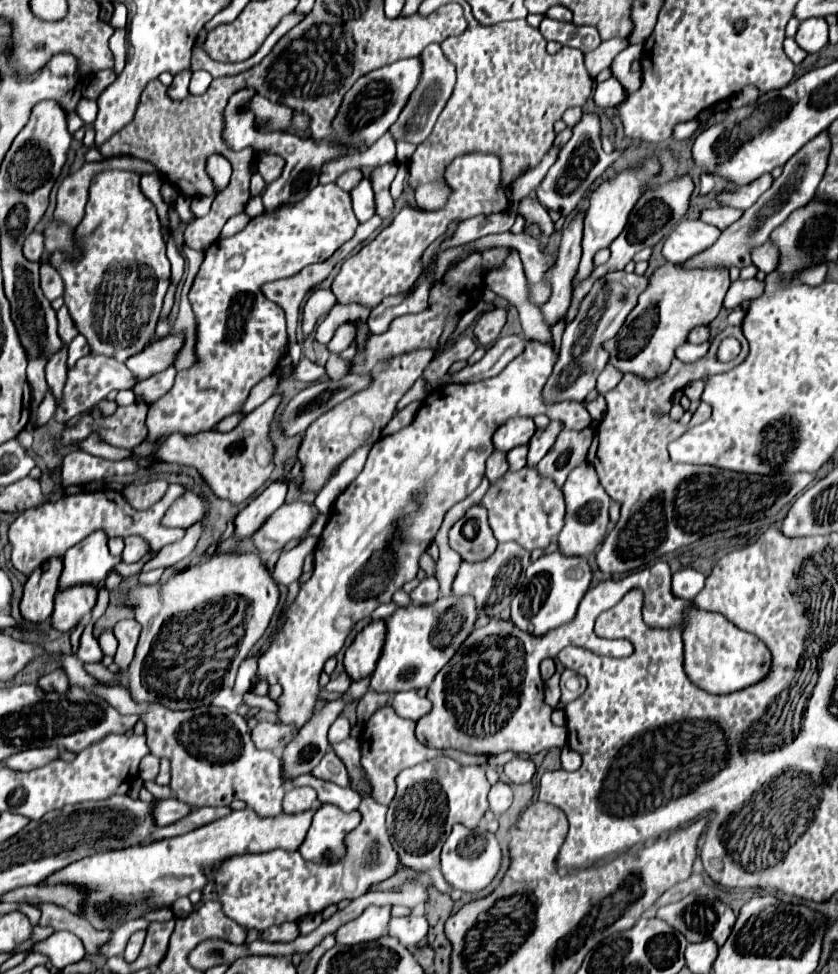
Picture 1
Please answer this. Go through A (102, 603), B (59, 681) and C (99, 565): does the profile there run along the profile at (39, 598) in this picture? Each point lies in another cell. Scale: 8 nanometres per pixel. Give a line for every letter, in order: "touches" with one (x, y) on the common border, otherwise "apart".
A: apart
B: apart
C: touches (60, 574)

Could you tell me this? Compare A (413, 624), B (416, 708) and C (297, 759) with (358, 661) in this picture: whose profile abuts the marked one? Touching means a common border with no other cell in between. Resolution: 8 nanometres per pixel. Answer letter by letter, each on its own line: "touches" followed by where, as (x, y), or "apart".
A: touches (381, 649)
B: apart
C: touches (359, 679)

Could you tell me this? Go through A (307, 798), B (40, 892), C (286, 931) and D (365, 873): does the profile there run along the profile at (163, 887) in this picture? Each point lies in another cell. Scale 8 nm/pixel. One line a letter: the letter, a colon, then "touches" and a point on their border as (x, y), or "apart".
A: touches (297, 813)
B: touches (71, 886)
C: apart
D: touches (251, 853)

